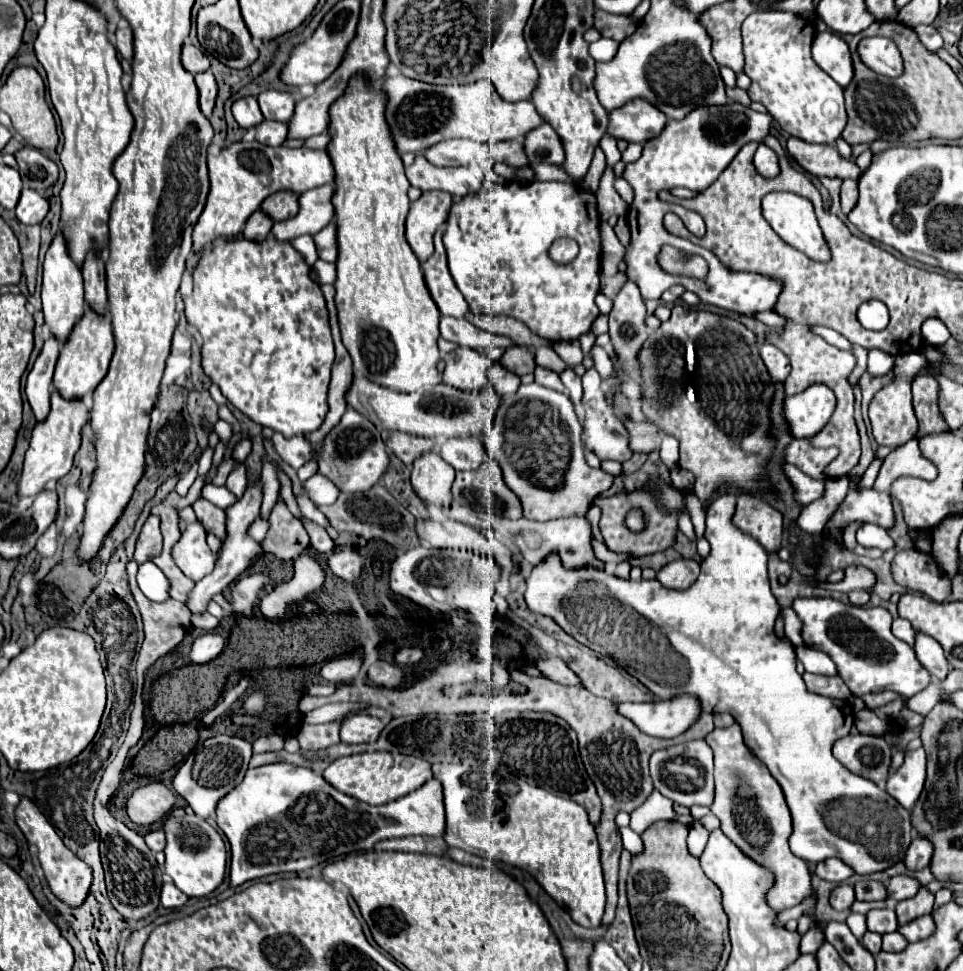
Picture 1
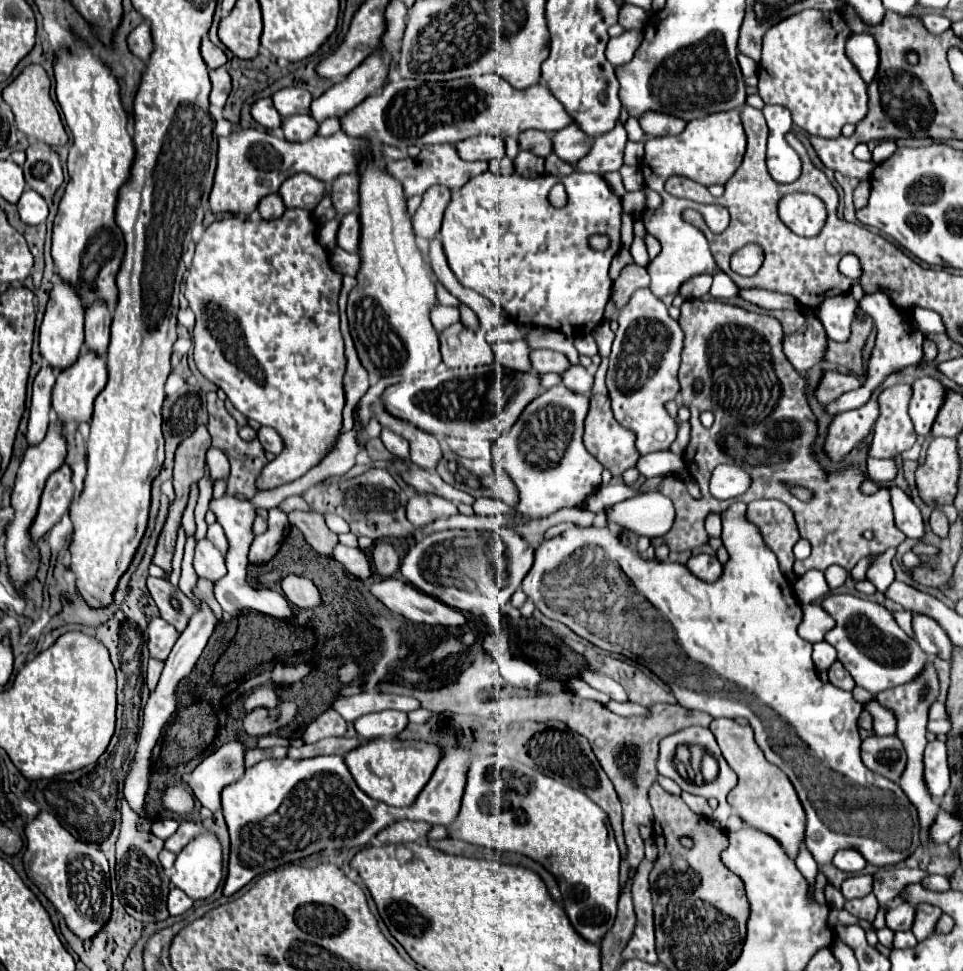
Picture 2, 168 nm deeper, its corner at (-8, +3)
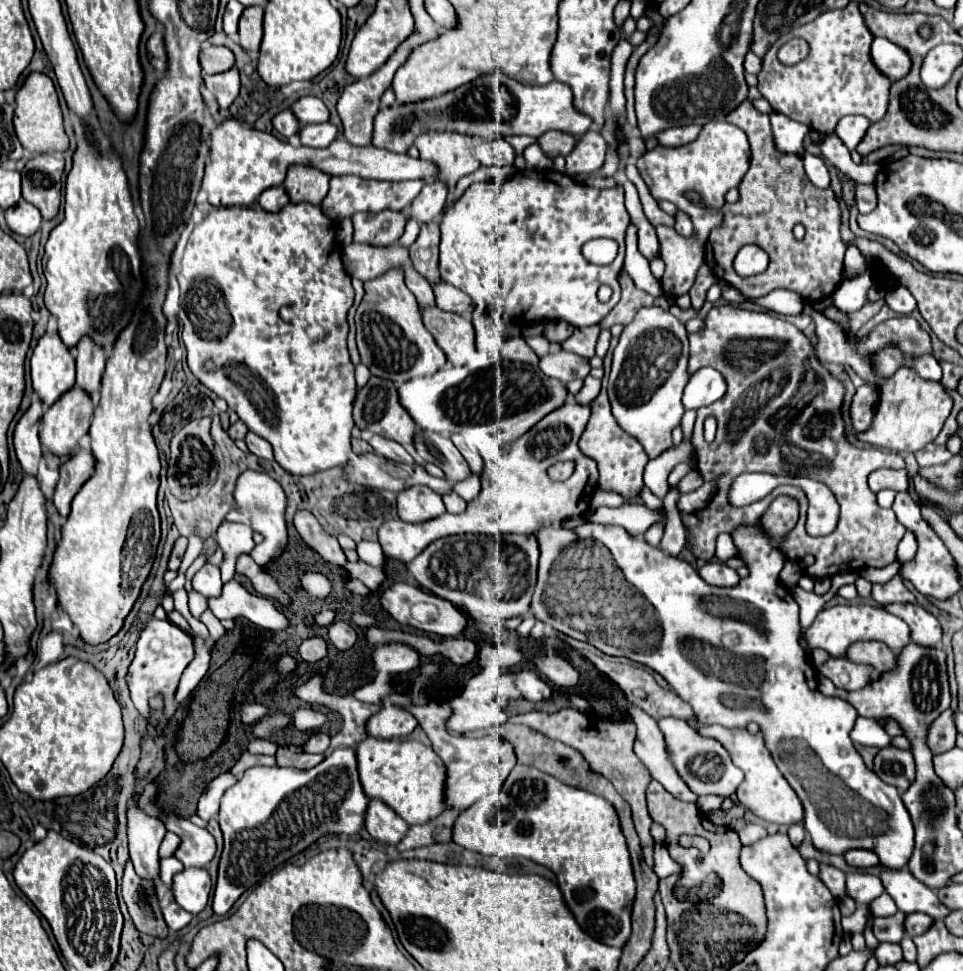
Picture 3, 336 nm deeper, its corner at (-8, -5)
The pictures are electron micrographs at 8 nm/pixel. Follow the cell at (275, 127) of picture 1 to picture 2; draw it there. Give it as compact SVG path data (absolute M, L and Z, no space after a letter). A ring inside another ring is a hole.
M292 115L282 121L282 133L288 141L306 141L318 131L318 121L310 115Z

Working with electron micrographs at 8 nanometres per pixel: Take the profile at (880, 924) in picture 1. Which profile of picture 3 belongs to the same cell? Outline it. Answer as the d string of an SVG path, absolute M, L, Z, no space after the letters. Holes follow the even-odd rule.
M910 913L904 917L904 931L910 937L916 937L920 933L924 933L928 927L932 925L932 917L930 915L922 915L922 913Z

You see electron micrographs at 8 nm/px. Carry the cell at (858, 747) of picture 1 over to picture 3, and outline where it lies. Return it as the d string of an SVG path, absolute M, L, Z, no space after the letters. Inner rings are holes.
M896 747L880 749L874 757L874 773L888 785L894 785L900 793L906 791L910 781L914 781L912 753Z

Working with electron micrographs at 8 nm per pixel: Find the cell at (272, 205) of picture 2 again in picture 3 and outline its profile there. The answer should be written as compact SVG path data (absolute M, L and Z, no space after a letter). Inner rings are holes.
M276 187L276 189L266 189L266 193L262 193L262 197L258 199L260 207L268 213L278 213L284 205L290 203L290 199L286 197L284 187Z

